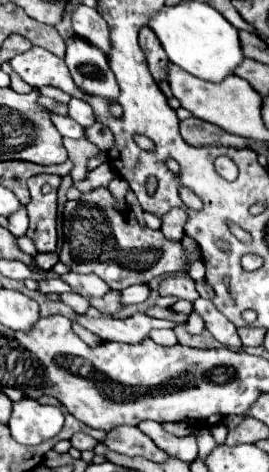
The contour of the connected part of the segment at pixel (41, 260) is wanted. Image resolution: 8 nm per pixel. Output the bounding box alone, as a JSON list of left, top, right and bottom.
[34,253,58,269]

